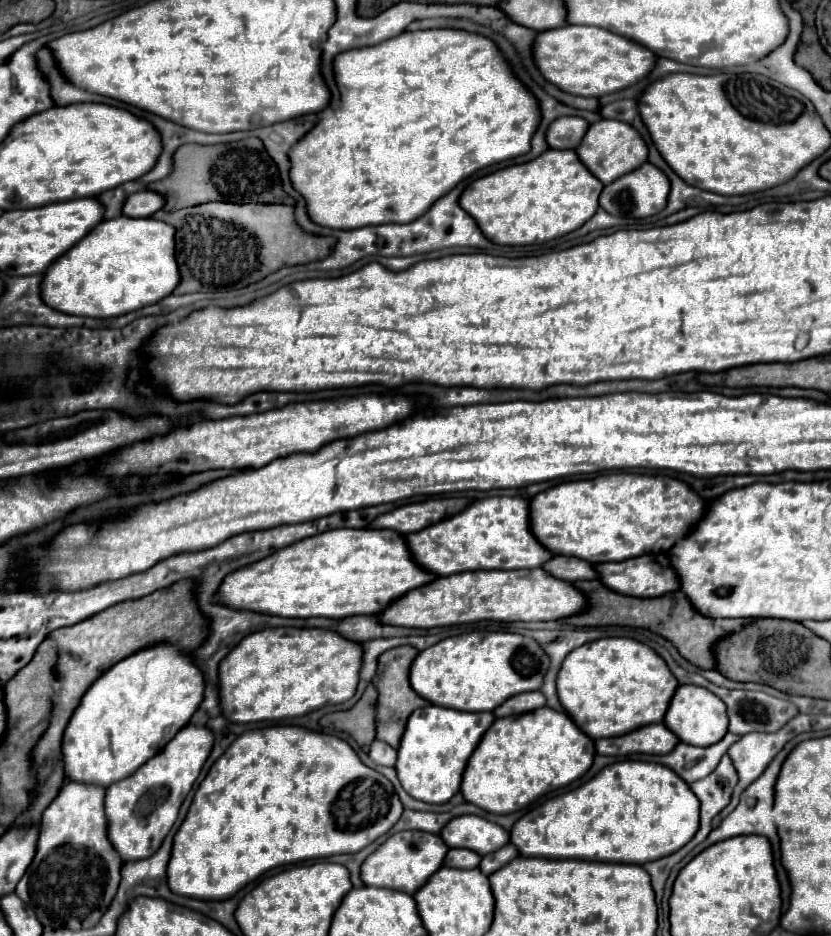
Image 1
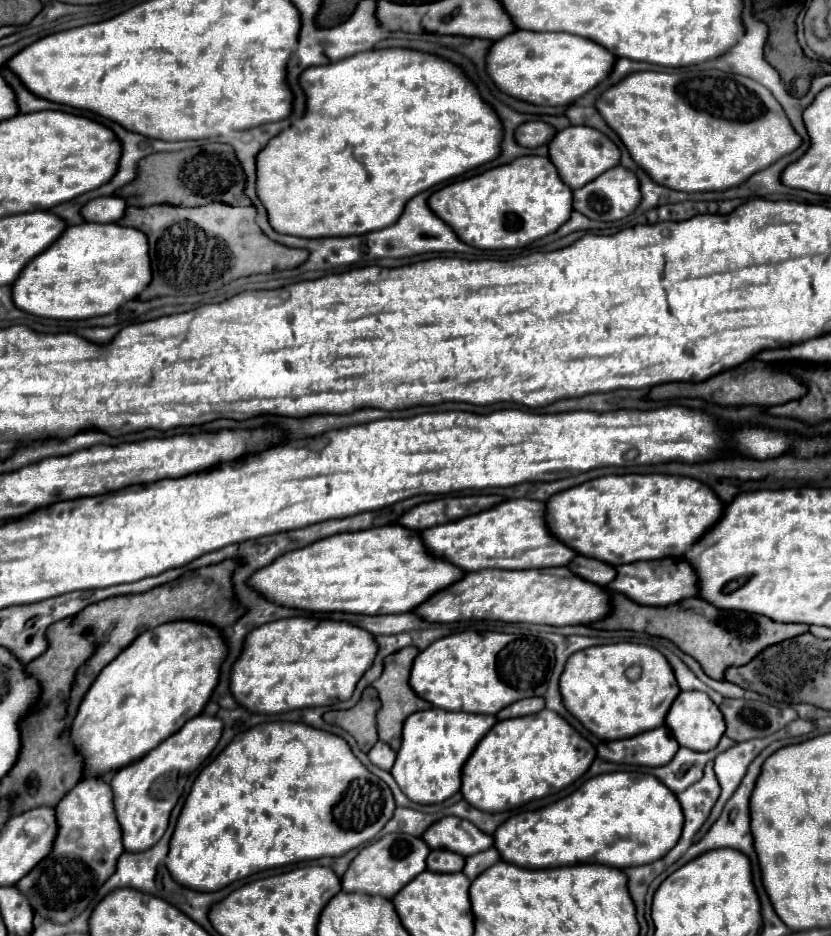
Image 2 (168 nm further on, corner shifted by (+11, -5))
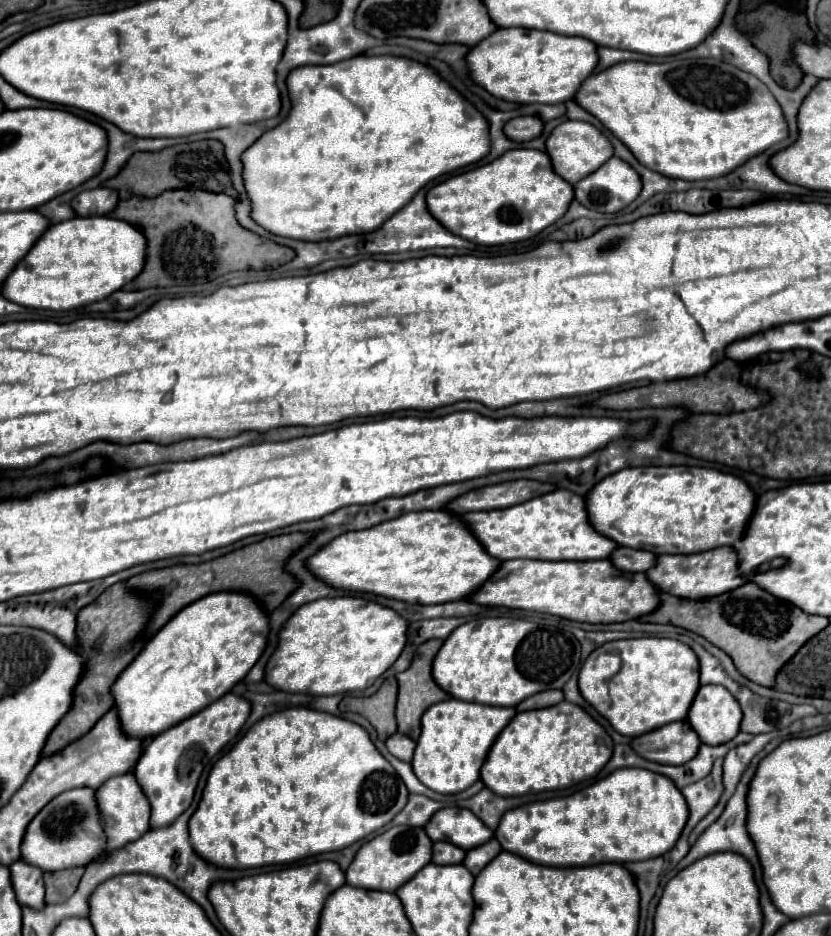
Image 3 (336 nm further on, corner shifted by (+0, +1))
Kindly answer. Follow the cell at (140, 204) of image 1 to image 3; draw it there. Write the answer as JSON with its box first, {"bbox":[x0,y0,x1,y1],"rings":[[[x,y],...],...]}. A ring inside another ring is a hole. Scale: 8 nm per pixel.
{"bbox":[73,187,117,217],"rings":[[[97,187],[89,191],[81,191],[73,201],[73,211],[79,217],[91,217],[91,215],[107,215],[117,205],[117,193],[109,187]]]}

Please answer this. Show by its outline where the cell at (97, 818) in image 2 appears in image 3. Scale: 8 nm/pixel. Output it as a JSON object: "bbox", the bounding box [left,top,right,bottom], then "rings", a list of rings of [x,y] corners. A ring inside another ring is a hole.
{"bbox":[97,773,151,855],"rings":[[[133,773],[117,775],[117,777],[109,779],[109,783],[105,787],[97,789],[97,799],[99,799],[99,809],[101,809],[101,817],[103,817],[105,835],[109,839],[107,851],[103,855],[107,855],[113,849],[123,847],[125,843],[131,843],[131,841],[139,839],[143,833],[147,833],[151,829],[151,825],[149,825],[151,805],[149,805],[147,797],[145,797],[145,793],[143,793],[143,789],[137,783]]]}

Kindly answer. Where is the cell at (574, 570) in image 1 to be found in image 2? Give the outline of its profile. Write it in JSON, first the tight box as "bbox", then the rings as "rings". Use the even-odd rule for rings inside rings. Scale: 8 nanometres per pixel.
{"bbox":[568,555,616,587],"rings":[[[576,555],[570,563],[568,563],[568,569],[582,577],[584,581],[590,581],[594,585],[600,585],[600,587],[606,587],[608,581],[612,581],[612,577],[616,575],[614,567],[608,565],[608,563],[602,563],[598,559],[590,559],[590,557],[582,557],[582,555]]]}

